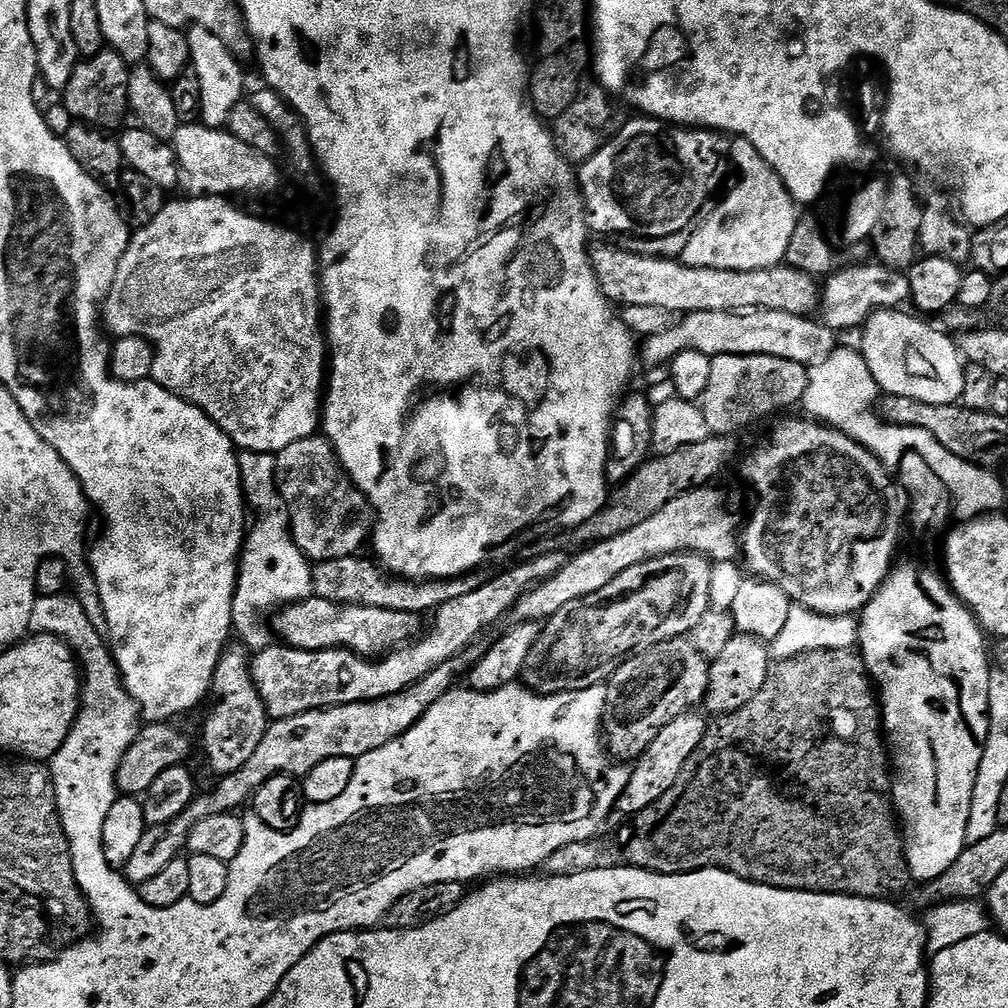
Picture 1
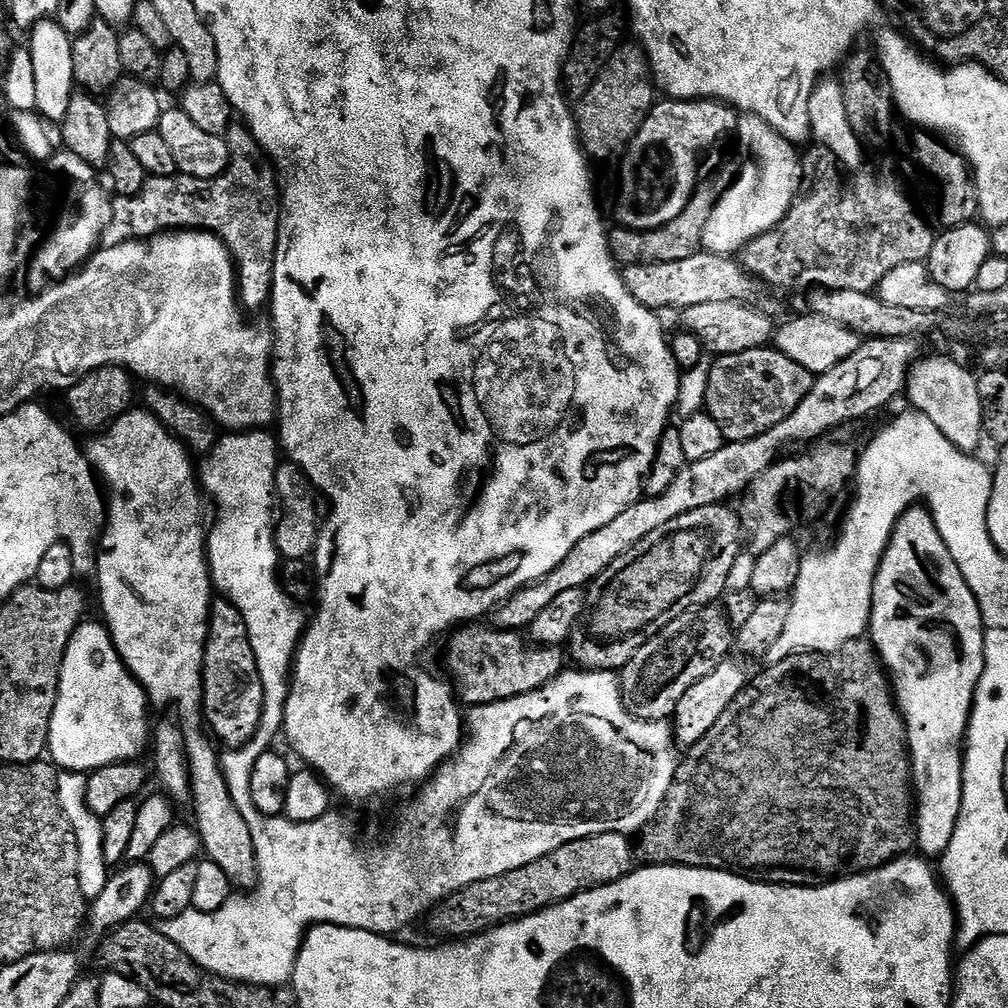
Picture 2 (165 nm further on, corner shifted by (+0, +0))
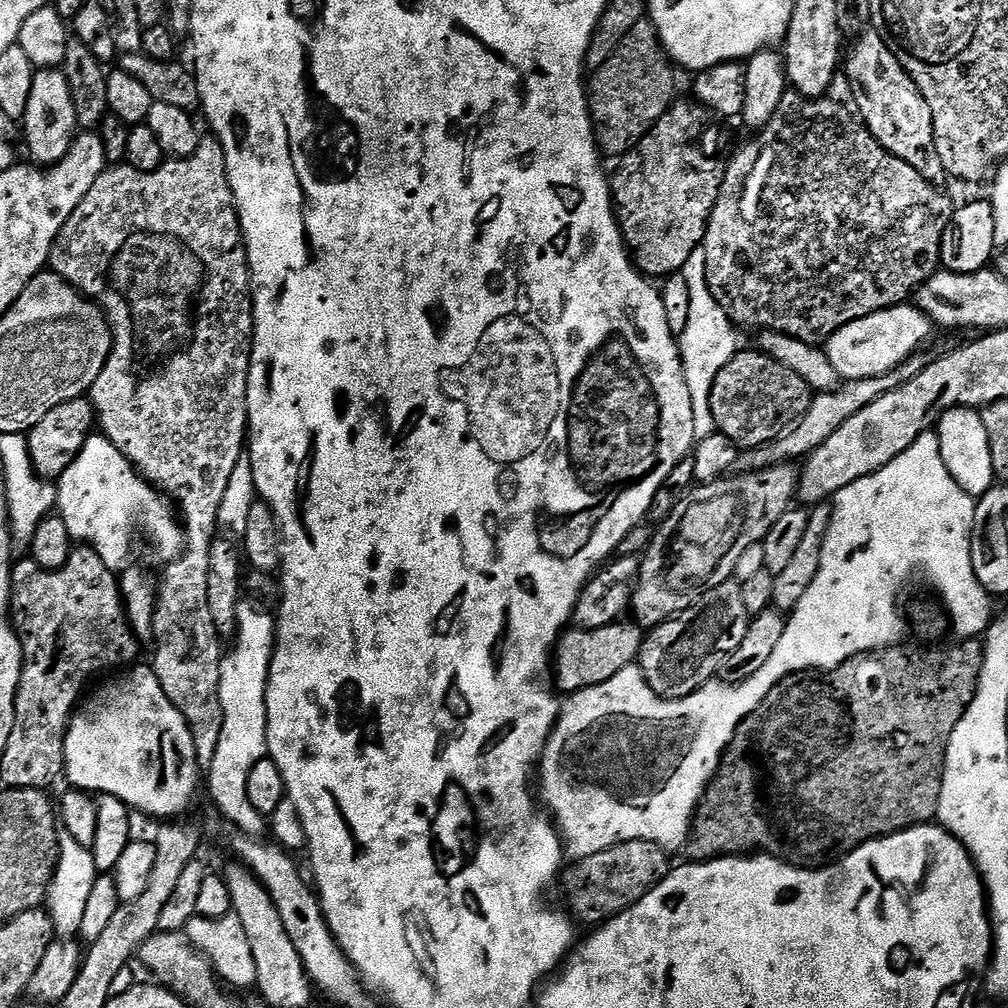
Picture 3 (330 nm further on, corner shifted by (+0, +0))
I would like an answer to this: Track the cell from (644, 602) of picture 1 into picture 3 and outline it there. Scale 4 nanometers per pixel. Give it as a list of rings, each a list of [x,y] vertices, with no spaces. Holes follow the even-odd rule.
[[[790,463],[779,464],[761,472],[732,474],[696,490],[700,492],[693,491],[692,500],[696,504],[690,505],[681,516],[670,517],[660,528],[662,535],[672,539],[672,548],[668,544],[652,542],[646,549],[640,575],[632,590],[630,612],[631,615],[636,615],[635,623],[648,630],[657,628],[679,612],[685,612],[690,606],[694,606],[694,602],[710,594],[714,586],[722,586],[722,582],[733,579],[738,558],[742,558],[746,546],[754,546],[764,541],[766,534],[770,534],[770,526],[774,526],[774,522],[778,522],[778,518],[782,518],[782,514],[786,514],[793,507],[799,487],[800,468],[795,463]]]

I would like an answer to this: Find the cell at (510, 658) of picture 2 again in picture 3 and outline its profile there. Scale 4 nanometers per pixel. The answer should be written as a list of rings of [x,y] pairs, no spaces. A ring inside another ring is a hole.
[[[624,623],[607,624],[601,628],[577,627],[576,632],[568,630],[561,635],[554,649],[555,687],[561,693],[581,692],[584,688],[610,682],[610,678],[614,678],[618,670],[626,670],[626,666],[639,661],[645,633],[635,623]]]

